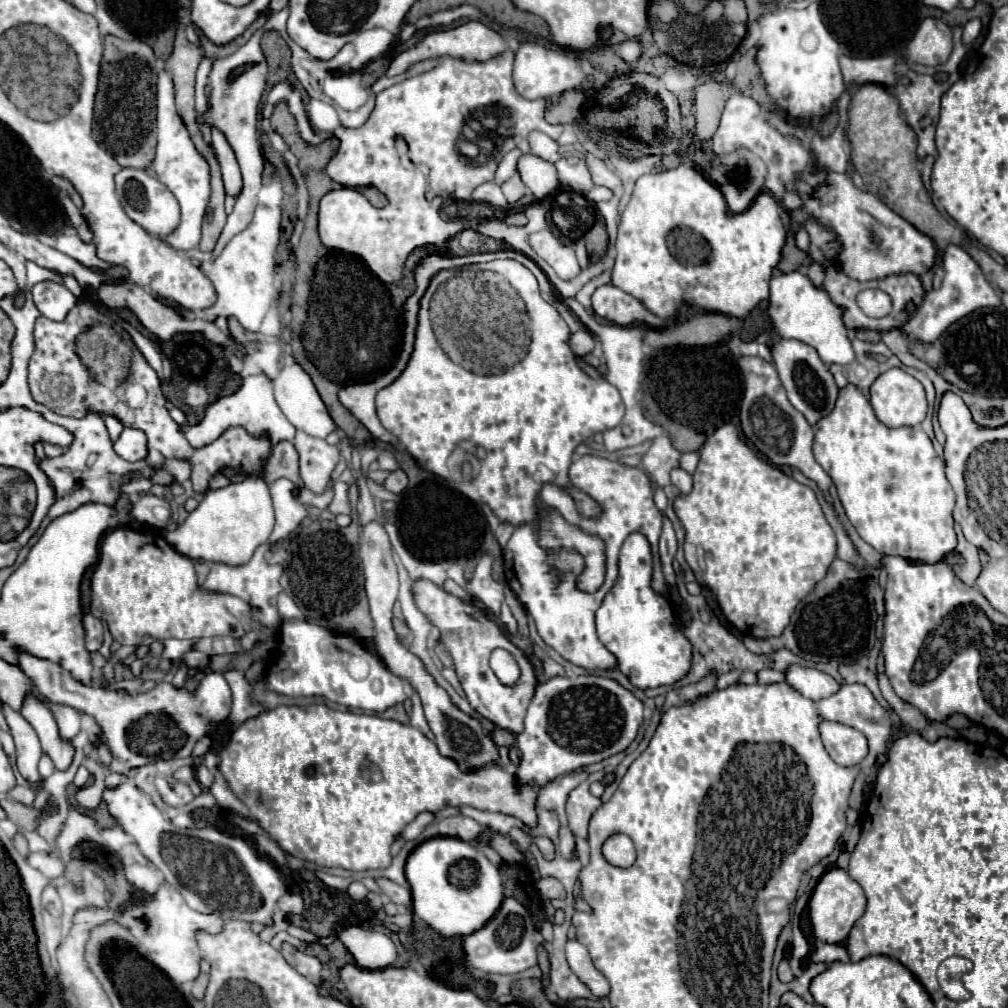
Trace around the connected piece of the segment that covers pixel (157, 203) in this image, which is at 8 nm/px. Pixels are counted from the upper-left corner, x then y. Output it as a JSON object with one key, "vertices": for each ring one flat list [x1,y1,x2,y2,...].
{"vertices":[[123,168,115,176,115,184,117,184,117,196,123,210,133,222,143,226,147,232,165,238,169,232,177,228,177,220,181,216,179,204,175,196,169,192,169,188,165,188,165,184,161,184,153,174,147,174,145,170,137,170,137,168]]}

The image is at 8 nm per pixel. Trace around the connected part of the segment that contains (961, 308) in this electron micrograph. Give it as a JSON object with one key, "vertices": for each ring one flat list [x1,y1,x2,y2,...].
{"vertices":[[959,246,945,248,943,270,945,270,945,276,943,276,941,288,927,292,921,302,921,308,917,308,917,312,901,326,901,332,905,334,905,338,909,342,931,344,945,332,945,328,949,328,949,324,957,322,961,316,967,316,969,312,973,312,977,308,1001,304,1001,298,995,292,995,288,985,280,977,262,963,248,959,248]]}

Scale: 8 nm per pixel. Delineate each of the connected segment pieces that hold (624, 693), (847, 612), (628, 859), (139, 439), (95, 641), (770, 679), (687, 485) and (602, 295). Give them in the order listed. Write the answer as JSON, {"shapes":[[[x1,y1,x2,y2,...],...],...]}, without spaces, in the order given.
{"shapes":[[[555,676,541,682,529,704,525,730,517,736,521,764,515,786,543,786,581,766,601,762,623,752,637,736,643,722,643,702,609,678]],[[839,558,833,560,833,564,827,570,827,576,815,584,815,588,797,604,789,626,785,632,777,638,765,638,757,640,751,636,743,638,743,644,747,650,757,654,771,654,775,650,789,648,799,658,813,662,813,664,825,664,831,660,839,660,851,664,867,656,877,638,875,638,875,602,869,592,869,578,871,570,867,566,853,566,849,562,843,562]],[[613,834,609,840,605,840,601,852,609,864,619,868,629,868,635,862,635,846,625,834]],[[125,428,119,436,119,440,113,444,115,452,129,460,129,462,135,462,135,460,143,460,147,458,147,444,145,444,145,434,143,432,137,432,135,428]],[[85,614,83,624,85,624,85,630,87,630,87,650,97,652,103,644,103,624,101,624,101,620,97,620,91,614]],[[761,670,757,676,759,676,759,682,761,682,761,684,785,682,785,674,783,674,783,672,777,672,777,670]],[[675,468,671,470,671,482,679,488,679,492,683,494,689,494,691,488,693,488,693,480,691,480,691,474,685,472,683,468]],[[605,284,595,290,593,310,601,318,605,318,613,324,635,324,637,320,641,320,653,328,663,326,663,320,653,316,637,298,633,298,631,294,619,290,611,284]]]}

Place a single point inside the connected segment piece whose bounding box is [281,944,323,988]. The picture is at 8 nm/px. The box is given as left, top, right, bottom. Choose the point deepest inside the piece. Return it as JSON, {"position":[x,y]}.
{"position":[307,965]}

